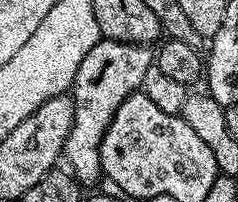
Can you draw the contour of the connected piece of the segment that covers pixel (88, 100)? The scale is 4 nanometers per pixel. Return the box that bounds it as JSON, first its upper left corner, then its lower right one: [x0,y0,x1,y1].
[62,38,153,183]

